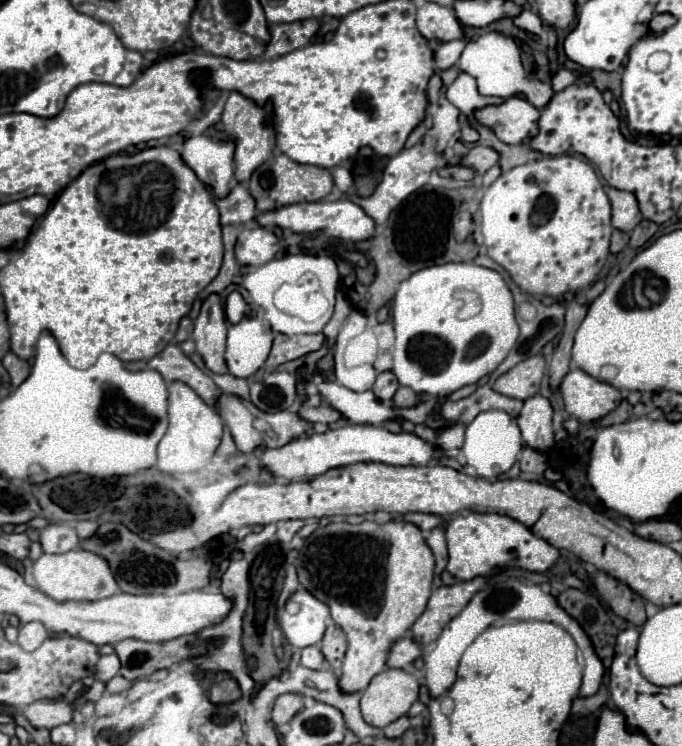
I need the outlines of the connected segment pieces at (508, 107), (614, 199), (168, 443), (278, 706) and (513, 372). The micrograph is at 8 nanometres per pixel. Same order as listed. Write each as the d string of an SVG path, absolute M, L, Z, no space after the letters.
M512 95L500 105L474 111L474 119L480 125L492 129L500 141L510 145L528 143L538 131L538 117L540 111L518 95Z
M608 187L606 193L612 203L612 227L630 233L642 221L636 197L628 191L612 189L612 187Z
M186 383L168 385L168 431L158 445L158 471L192 473L206 467L222 439L222 419Z
M280 695L272 707L272 723L274 725L282 725L288 723L288 719L292 719L292 715L296 715L296 711L300 711L302 707L302 695Z
M536 355L530 357L516 367L512 367L508 373L500 375L494 383L494 391L510 397L510 399L528 399L534 397L540 391L540 383L544 377L544 357Z

